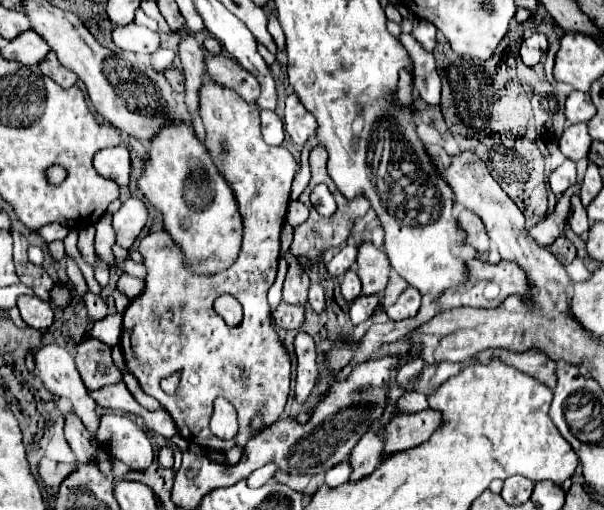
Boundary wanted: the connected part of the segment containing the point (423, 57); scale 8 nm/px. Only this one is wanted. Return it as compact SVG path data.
M401 34L399 40L415 62L415 90L417 90L417 94L429 106L439 106L439 102L441 102L441 80L439 80L439 74L435 70L433 54L425 52L411 34Z

